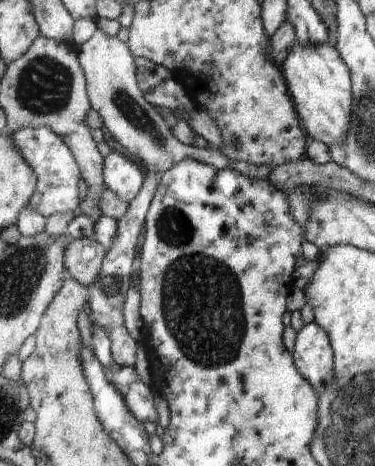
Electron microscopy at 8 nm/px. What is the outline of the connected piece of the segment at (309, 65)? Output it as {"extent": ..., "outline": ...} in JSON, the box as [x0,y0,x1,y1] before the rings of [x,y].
{"extent":[282,43,355,147],"outline":[[[297,43],[282,65],[291,94],[298,103],[298,113],[302,116],[311,137],[315,141],[324,142],[328,147],[347,142],[355,107],[353,76],[350,74],[350,67],[343,62],[338,47],[329,43],[317,46],[303,46]]]}

